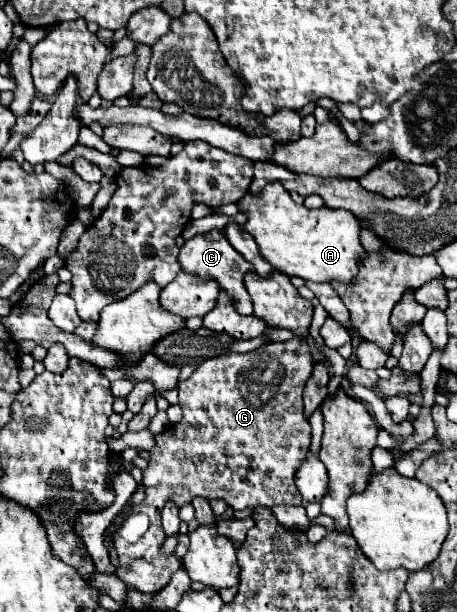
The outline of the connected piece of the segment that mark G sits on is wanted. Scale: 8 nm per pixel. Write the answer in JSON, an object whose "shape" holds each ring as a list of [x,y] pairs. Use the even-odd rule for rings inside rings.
{"shape":[[[292,338],[288,342],[270,342],[268,346],[252,350],[248,354],[228,354],[228,356],[218,356],[218,358],[204,360],[192,372],[192,376],[188,380],[184,380],[184,382],[178,384],[178,390],[180,390],[180,408],[184,412],[184,418],[176,426],[172,426],[172,430],[170,430],[172,436],[162,436],[162,434],[156,436],[156,446],[150,450],[150,464],[148,464],[148,468],[144,470],[144,476],[142,476],[142,484],[146,486],[146,500],[130,510],[130,516],[120,526],[120,530],[116,530],[116,534],[114,534],[114,546],[116,546],[116,552],[120,556],[120,580],[122,582],[126,582],[130,588],[138,590],[142,594],[156,594],[158,590],[162,590],[170,582],[170,576],[174,572],[178,572],[178,568],[182,568],[180,558],[176,558],[174,554],[164,556],[160,552],[160,548],[162,548],[162,544],[166,540],[166,534],[162,532],[162,526],[160,526],[160,510],[162,510],[162,506],[164,506],[166,500],[174,500],[178,506],[182,506],[182,504],[190,502],[194,496],[202,496],[202,498],[208,498],[208,500],[222,498],[234,510],[258,508],[258,506],[274,508],[274,506],[300,506],[302,504],[302,496],[298,496],[298,488],[294,484],[294,476],[296,476],[302,460],[306,460],[306,454],[308,454],[308,448],[310,448],[310,438],[312,438],[312,426],[310,426],[308,416],[304,414],[304,404],[302,404],[302,388],[304,388],[306,380],[310,378],[310,374],[312,374],[310,346],[308,346],[306,340]]]}

